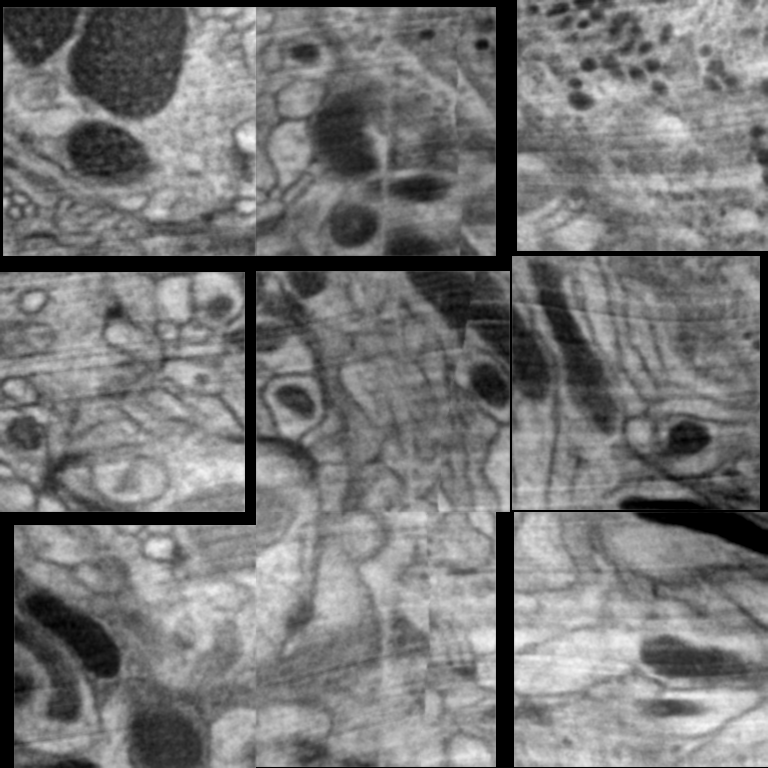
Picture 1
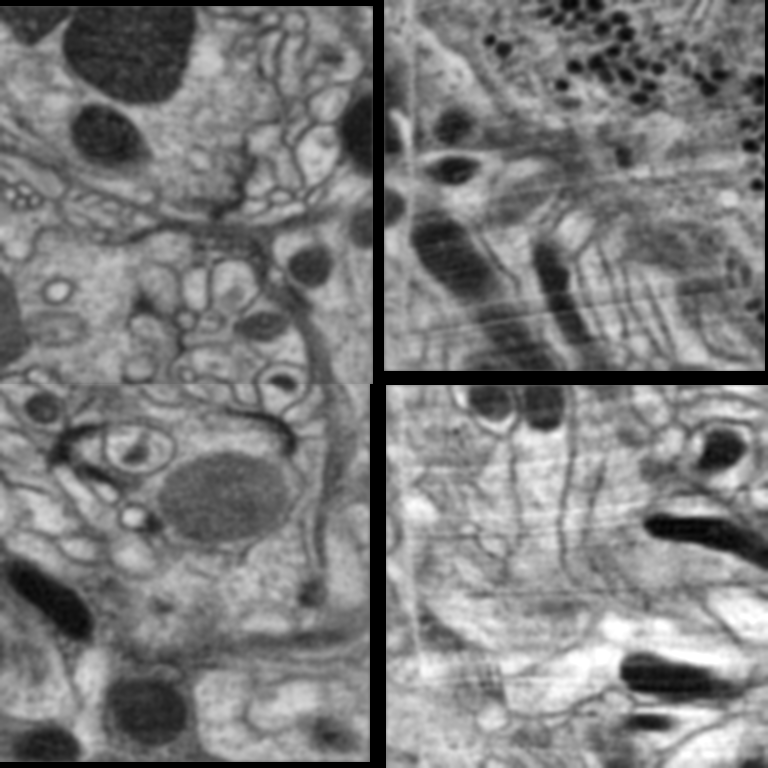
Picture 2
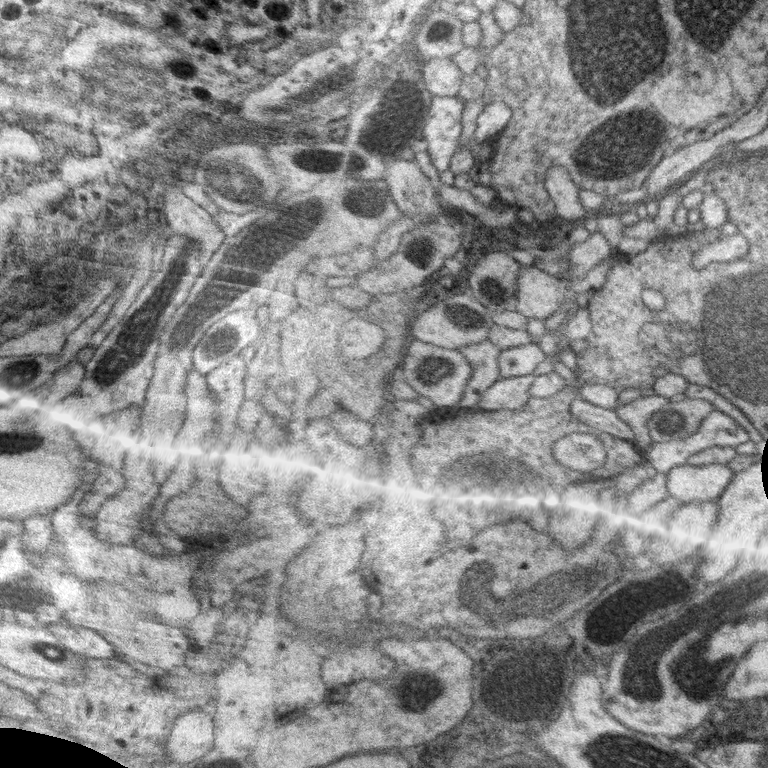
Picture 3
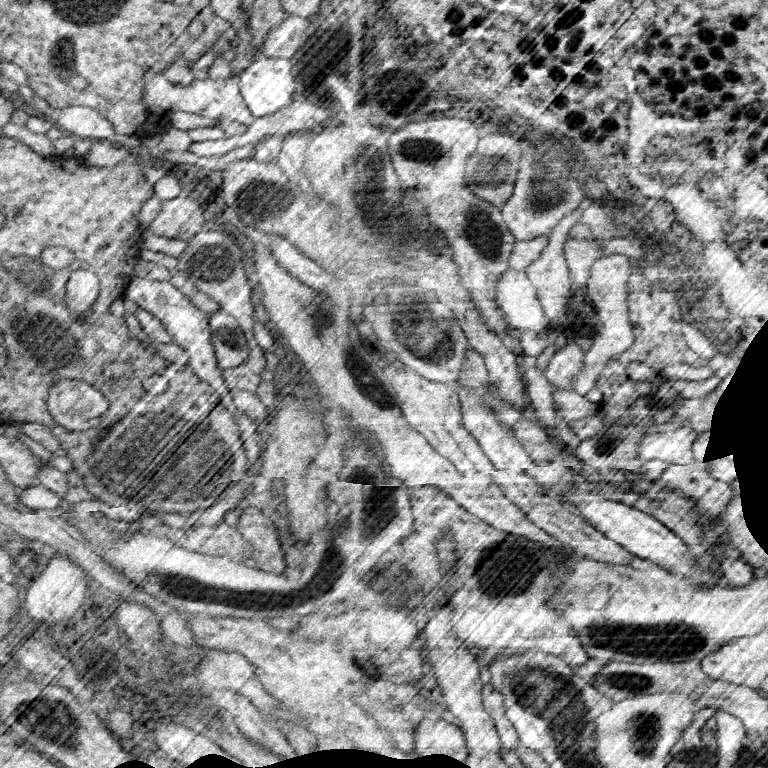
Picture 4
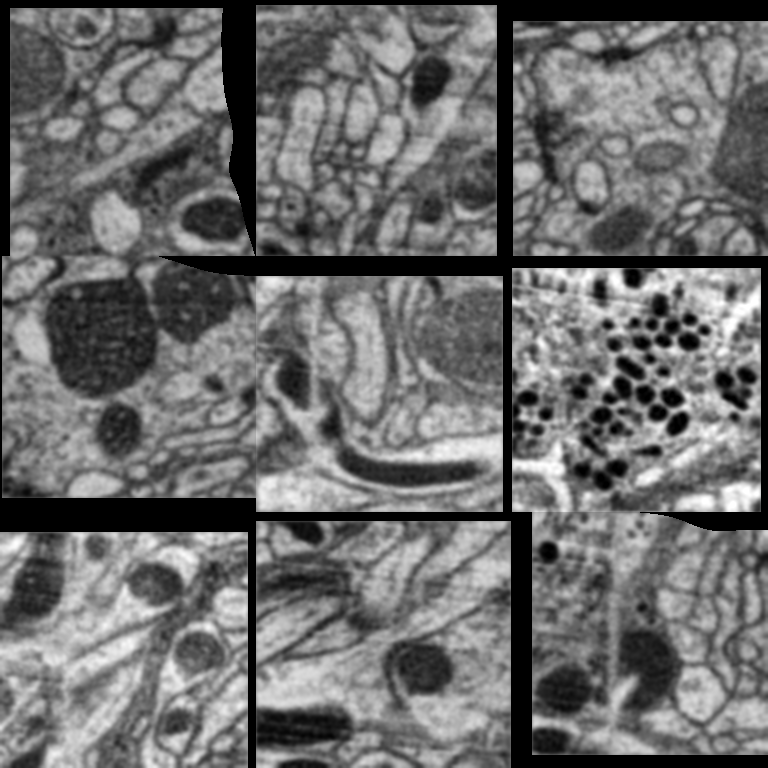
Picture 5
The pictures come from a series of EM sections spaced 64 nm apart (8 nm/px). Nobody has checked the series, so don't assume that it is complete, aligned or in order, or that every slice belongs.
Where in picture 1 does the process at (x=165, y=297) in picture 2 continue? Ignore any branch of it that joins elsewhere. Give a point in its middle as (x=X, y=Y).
(x=132, y=288)

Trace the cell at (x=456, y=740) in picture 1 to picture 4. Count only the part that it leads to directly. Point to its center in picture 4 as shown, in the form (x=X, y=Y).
(x=440, y=743)

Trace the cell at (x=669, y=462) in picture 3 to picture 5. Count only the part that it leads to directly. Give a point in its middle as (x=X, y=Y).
(x=741, y=243)

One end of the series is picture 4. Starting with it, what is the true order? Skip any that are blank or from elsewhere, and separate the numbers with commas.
4, 5, 2, 1, 3

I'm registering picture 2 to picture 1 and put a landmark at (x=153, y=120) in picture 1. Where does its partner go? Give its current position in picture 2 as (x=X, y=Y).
(x=157, y=112)

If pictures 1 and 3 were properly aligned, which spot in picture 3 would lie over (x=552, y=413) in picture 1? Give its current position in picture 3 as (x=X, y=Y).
(x=153, y=373)

